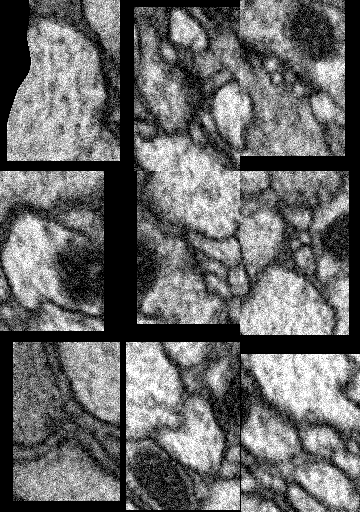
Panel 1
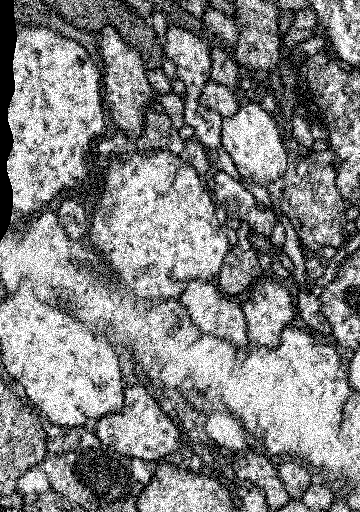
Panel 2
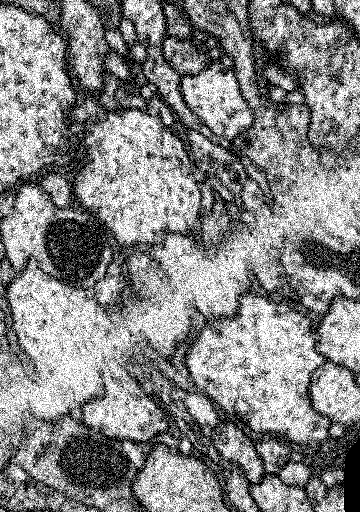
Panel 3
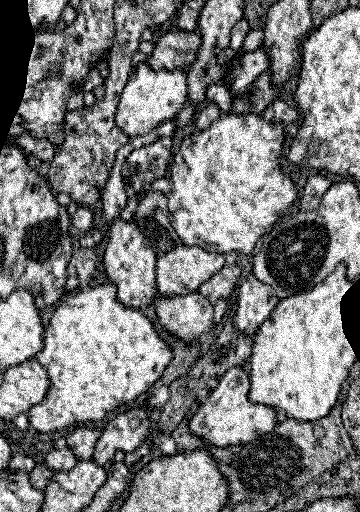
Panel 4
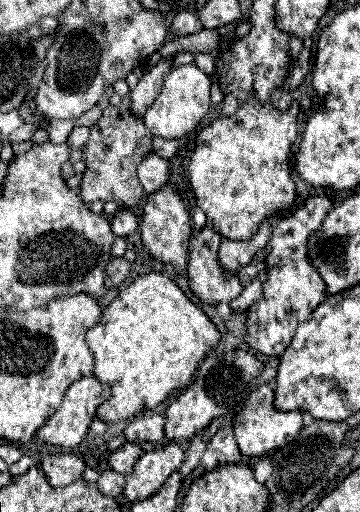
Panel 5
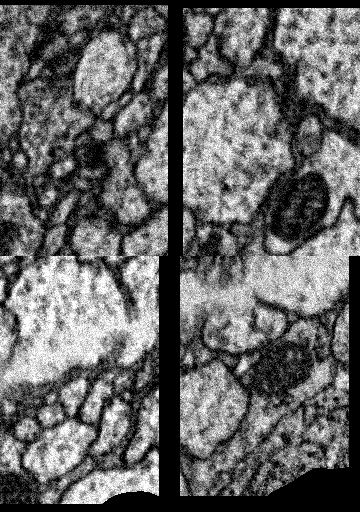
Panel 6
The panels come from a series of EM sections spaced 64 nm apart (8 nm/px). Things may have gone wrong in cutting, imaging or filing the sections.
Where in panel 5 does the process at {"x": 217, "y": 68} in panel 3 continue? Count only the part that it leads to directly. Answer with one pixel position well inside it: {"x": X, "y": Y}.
{"x": 185, "y": 100}

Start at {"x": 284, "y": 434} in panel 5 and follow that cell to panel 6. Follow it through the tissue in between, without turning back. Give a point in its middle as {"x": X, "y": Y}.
{"x": 241, "y": 324}

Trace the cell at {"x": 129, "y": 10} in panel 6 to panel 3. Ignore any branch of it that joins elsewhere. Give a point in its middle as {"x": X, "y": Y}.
{"x": 177, "y": 27}

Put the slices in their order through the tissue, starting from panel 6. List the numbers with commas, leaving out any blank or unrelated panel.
6, 2, 3, 4, 1, 5

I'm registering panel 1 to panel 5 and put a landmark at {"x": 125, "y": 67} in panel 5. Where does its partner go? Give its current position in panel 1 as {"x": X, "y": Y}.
{"x": 261, "y": 46}

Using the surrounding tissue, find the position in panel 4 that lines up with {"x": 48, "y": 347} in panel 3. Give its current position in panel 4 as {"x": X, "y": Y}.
{"x": 329, "y": 354}

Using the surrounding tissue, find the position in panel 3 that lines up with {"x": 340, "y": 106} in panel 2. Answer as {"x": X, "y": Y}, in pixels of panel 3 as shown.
{"x": 315, "y": 60}

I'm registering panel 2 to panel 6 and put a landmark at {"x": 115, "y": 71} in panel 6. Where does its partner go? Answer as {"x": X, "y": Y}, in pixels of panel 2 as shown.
{"x": 247, "y": 148}

